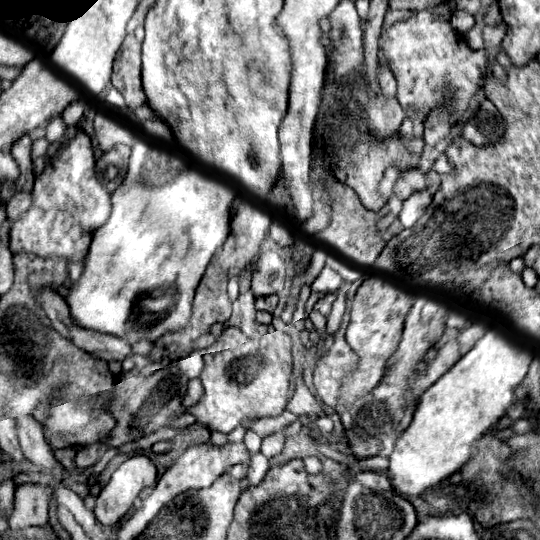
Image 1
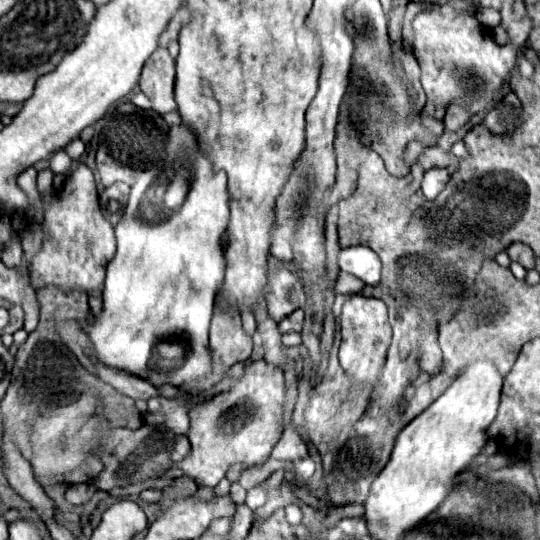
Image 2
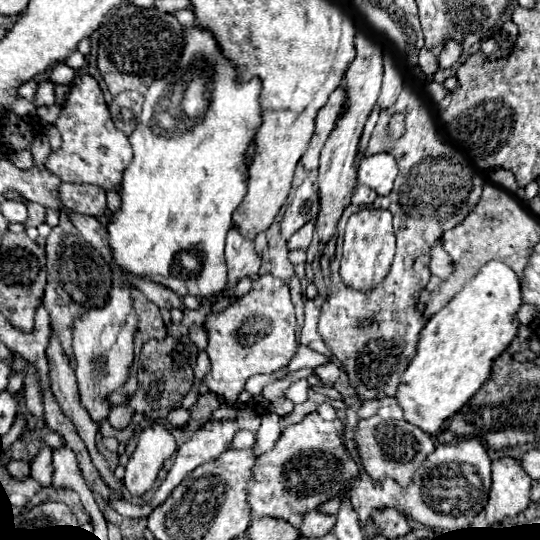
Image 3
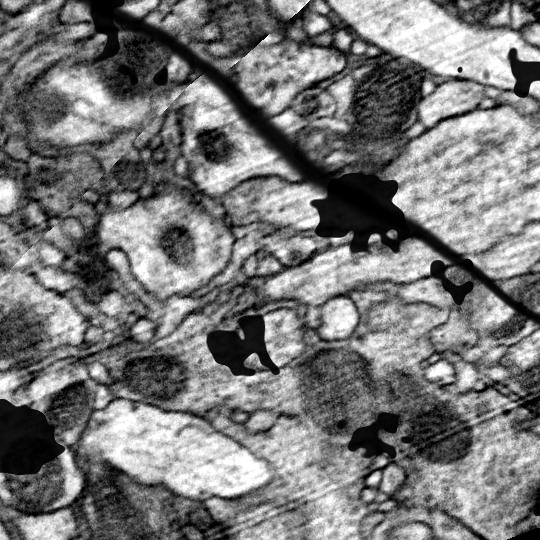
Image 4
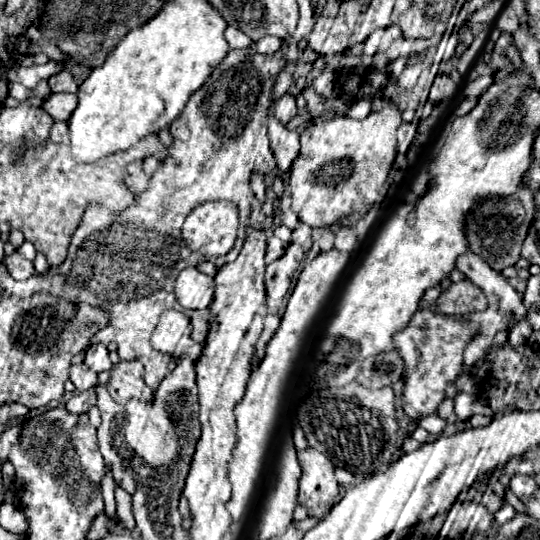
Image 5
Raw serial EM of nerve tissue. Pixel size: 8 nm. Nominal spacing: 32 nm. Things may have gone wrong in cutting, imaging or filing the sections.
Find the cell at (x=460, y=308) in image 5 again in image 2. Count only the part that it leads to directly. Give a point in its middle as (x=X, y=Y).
(x=47, y=379)

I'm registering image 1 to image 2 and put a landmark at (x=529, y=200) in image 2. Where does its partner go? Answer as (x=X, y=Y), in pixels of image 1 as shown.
(x=516, y=216)

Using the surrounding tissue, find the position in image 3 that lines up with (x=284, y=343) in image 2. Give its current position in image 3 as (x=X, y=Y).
(x=290, y=259)

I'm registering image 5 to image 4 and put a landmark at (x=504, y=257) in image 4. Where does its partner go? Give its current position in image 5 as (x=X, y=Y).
(x=207, y=482)

